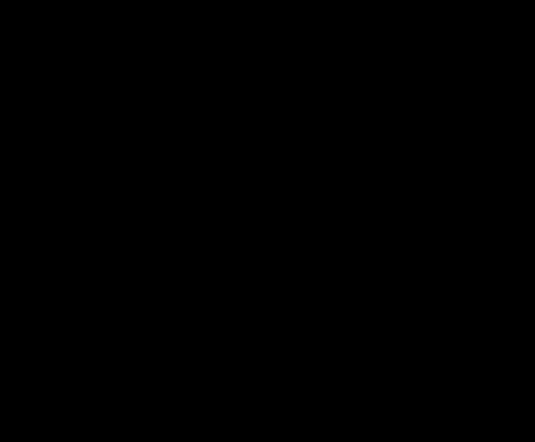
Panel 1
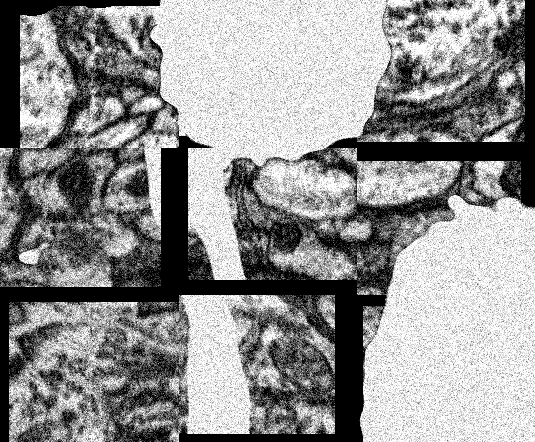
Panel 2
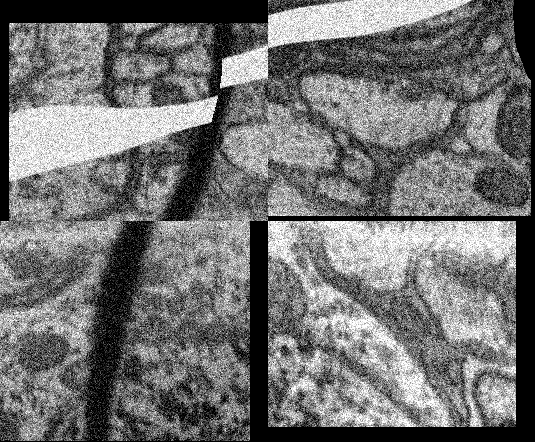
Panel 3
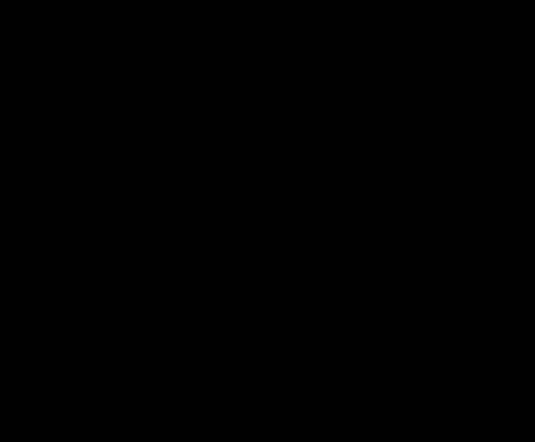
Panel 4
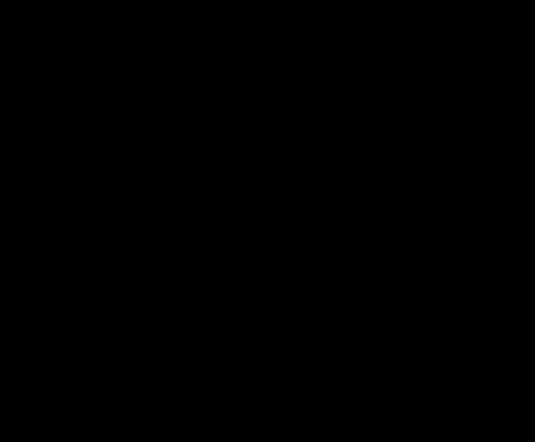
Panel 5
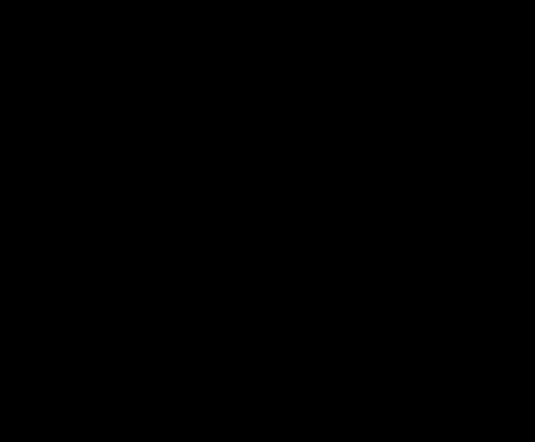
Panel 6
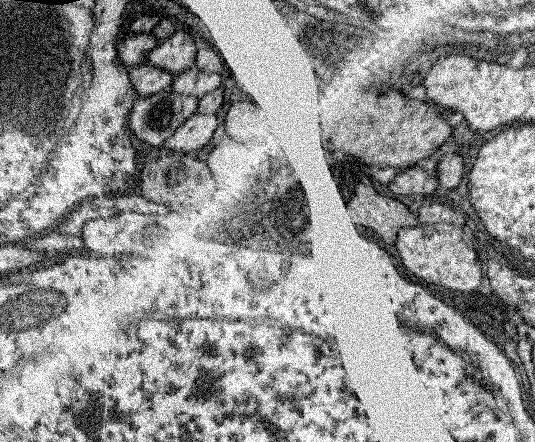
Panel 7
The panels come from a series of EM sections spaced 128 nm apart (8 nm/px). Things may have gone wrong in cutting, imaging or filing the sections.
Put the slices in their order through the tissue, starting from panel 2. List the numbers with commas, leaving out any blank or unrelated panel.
2, 3, 7

